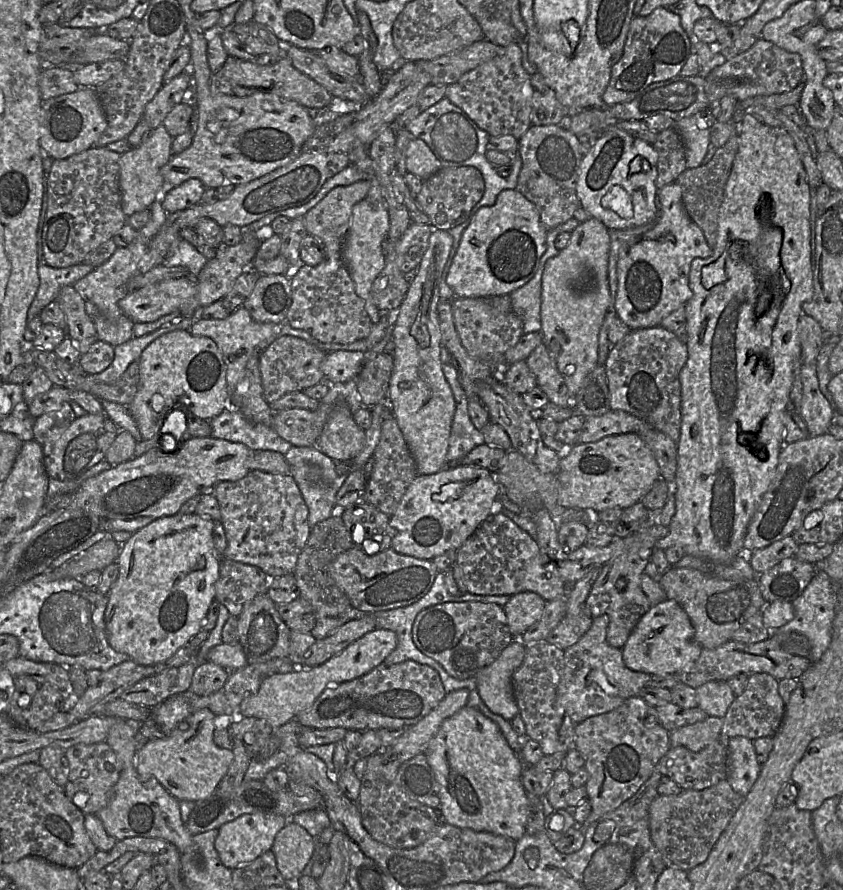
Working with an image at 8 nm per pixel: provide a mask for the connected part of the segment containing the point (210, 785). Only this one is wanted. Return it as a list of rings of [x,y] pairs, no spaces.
[[[208,708],[193,712],[185,720],[187,729],[176,727],[162,738],[149,739],[136,751],[136,772],[142,781],[155,777],[179,801],[197,802],[211,796],[226,775],[234,754],[231,749],[217,746],[213,740],[218,726],[217,716]]]

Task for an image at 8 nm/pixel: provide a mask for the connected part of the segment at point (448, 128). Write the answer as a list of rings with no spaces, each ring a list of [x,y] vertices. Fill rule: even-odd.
[[[443,98],[412,119],[407,124],[407,129],[415,138],[423,140],[429,146],[443,168],[471,166],[477,168],[482,173],[485,182],[484,195],[474,206],[465,222],[473,220],[475,212],[480,208],[493,206],[502,191],[515,190],[517,188],[522,168],[521,155],[511,156],[512,170],[507,178],[499,176],[496,172],[496,167],[486,158],[490,139],[489,134],[481,129],[460,107],[453,104],[448,98]]]

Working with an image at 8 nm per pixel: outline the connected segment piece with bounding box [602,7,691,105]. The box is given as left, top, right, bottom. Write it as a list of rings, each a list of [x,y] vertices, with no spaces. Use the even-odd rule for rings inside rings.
[[[658,7],[648,16],[635,15],[630,23],[622,56],[612,66],[602,102],[614,105],[630,101],[650,84],[680,75],[690,54],[690,39],[678,14],[666,7]]]

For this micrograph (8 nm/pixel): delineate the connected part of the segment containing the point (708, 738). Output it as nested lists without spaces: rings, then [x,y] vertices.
[[[708,716],[705,720],[669,732],[671,747],[683,746],[692,752],[701,751],[721,736],[723,719]]]

